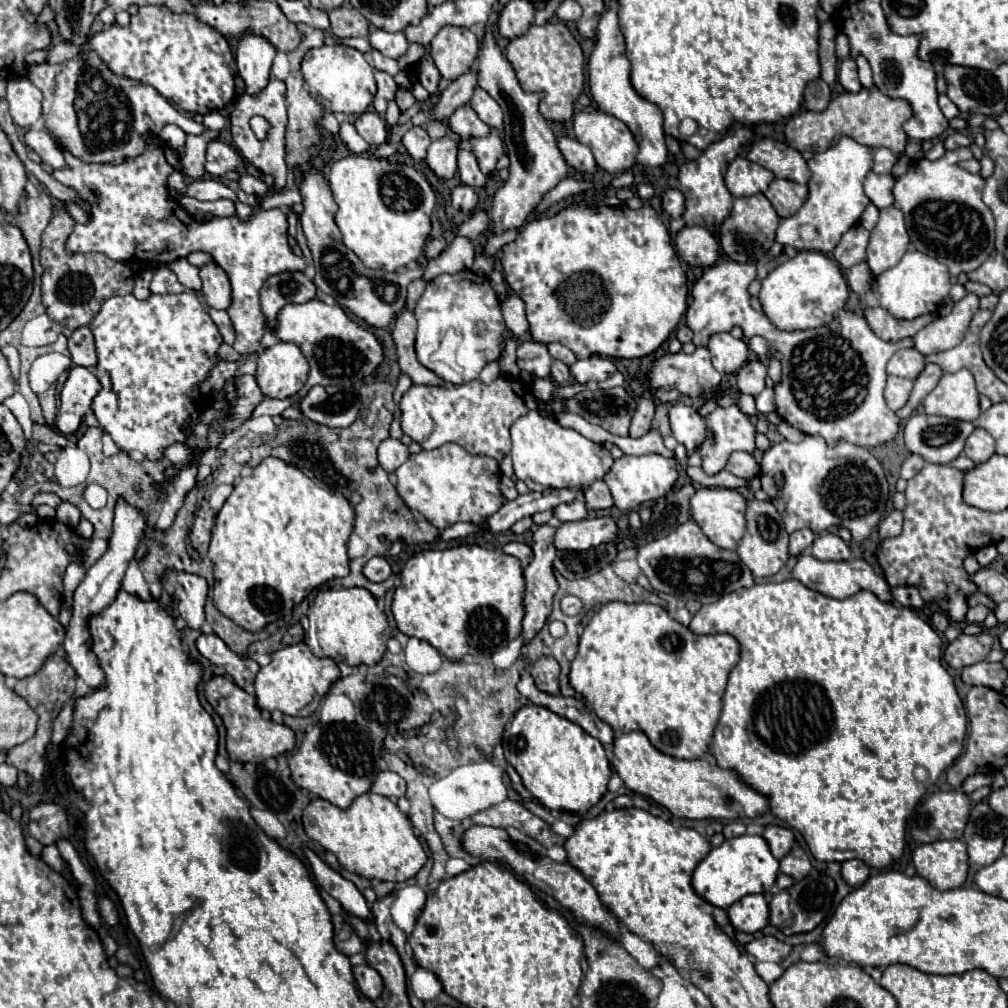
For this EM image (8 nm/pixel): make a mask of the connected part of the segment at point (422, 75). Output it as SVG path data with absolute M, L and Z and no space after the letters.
M421 61L419 63L419 81L421 85L429 91L429 95L437 95L439 93L439 81L441 81L441 73L435 67L433 61Z

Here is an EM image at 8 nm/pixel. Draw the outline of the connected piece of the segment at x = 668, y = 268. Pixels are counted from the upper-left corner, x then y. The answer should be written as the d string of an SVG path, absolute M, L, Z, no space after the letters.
M573 203L565 209L561 209L557 215L553 217L537 217L527 221L521 229L515 241L503 245L501 249L501 265L503 265L503 277L507 281L507 285L523 299L523 303L527 305L527 315L529 315L529 331L531 337L539 343L561 343L565 347L569 347L577 359L585 359L589 355L603 355L603 357L619 357L619 359L637 359L637 357L645 357L649 353L653 353L669 335L671 331L679 325L685 309L687 309L687 279L685 273L681 271L675 247L671 243L671 235L667 231L667 227L663 225L663 221L659 219L657 211L651 205L645 205L641 209L631 211L627 205L619 205L619 207L595 207L595 203Z

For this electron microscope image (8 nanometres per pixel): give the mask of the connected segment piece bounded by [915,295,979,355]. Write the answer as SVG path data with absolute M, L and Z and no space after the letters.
M967 295L965 299L955 303L949 315L931 321L915 335L915 349L921 351L923 355L929 355L959 345L977 309L979 309L977 295Z

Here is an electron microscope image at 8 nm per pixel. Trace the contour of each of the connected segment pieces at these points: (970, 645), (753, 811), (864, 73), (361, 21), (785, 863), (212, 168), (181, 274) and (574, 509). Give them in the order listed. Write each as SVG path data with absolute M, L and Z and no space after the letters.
M961 633L955 641L951 641L943 653L943 659L953 669L963 669L967 665L985 661L993 645L993 637L989 633L981 635L965 635Z
M633 731L621 735L613 743L615 761L613 767L623 779L625 787L651 797L655 803L667 807L675 817L685 819L739 819L739 817L759 817L769 811L769 799L747 785L737 771L721 769L719 765L709 765L703 759L677 759L657 751L643 731Z
M859 57L859 59L857 59L857 67L859 67L859 81L861 81L861 85L863 85L865 89L867 89L867 87L873 87L869 63L867 63L863 57Z
M337 7L335 11L329 13L331 21L331 31L339 39L349 39L349 37L367 37L369 33L369 21L355 11L353 7Z
M795 845L789 851L789 855L785 855L781 859L781 873L791 875L795 881L805 879L809 875L809 871L811 871L811 859L805 853L805 849L801 849L799 845Z
M219 139L209 141L207 145L207 163L205 163L205 171L209 175L217 175L221 177L227 171L235 171L239 167L239 153L233 145L223 143Z
M175 259L169 269L173 269L173 273L179 277L179 281L185 287L191 289L201 289L201 277L199 277L199 267L193 267L187 263L187 259Z
M571 501L571 503L561 503L559 507L555 507L555 517L559 521L573 521L573 519L585 519L587 517L587 509L585 509L585 501Z

